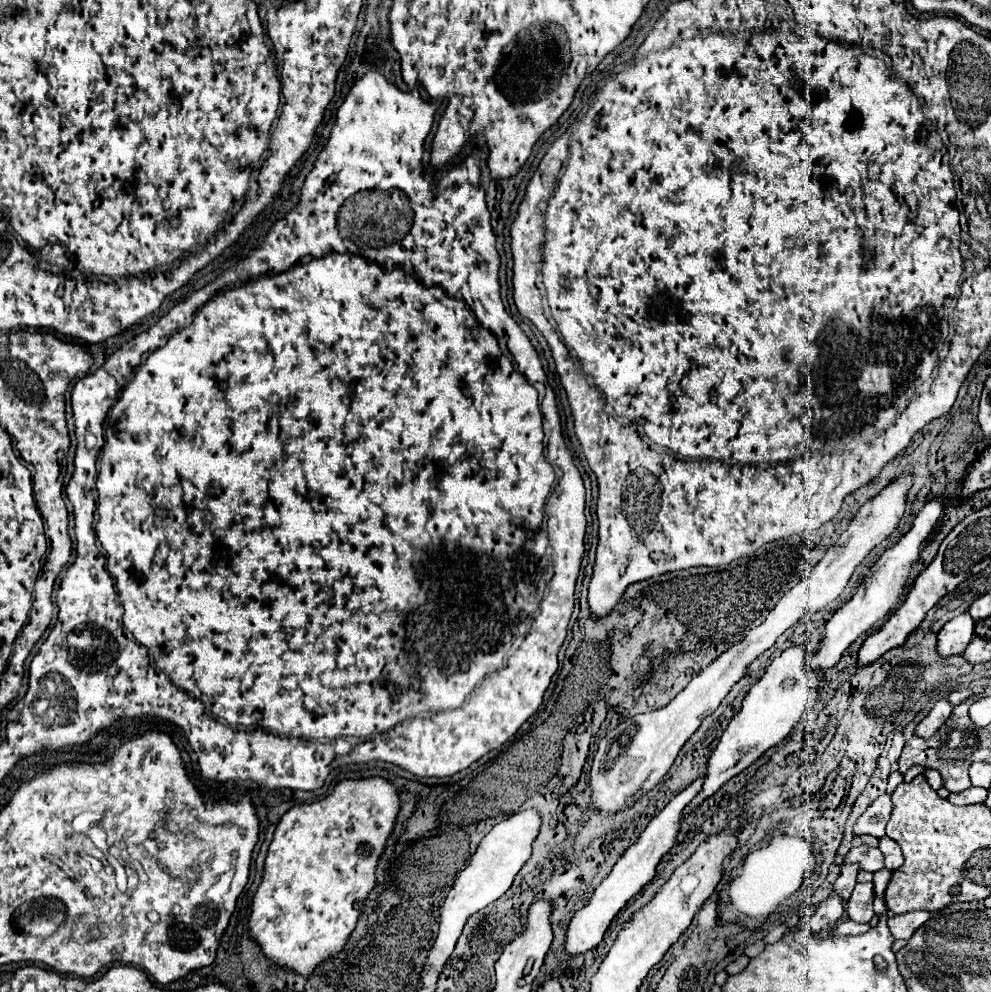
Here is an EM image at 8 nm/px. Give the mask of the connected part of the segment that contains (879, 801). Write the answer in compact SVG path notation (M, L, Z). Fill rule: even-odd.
M884 794L880 798L876 798L868 810L858 818L856 822L856 836L862 836L862 834L870 834L874 838L882 838L886 832L886 822L890 820L890 812L892 812L892 802L890 802L890 796Z

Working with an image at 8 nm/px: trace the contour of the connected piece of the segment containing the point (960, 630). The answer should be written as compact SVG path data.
M968 612L952 618L944 624L938 634L938 652L940 656L962 654L974 636L974 620Z

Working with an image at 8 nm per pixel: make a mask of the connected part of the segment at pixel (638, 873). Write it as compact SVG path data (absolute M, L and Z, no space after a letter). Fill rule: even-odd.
M700 778L690 784L684 792L680 792L676 798L672 798L664 810L660 810L652 820L650 824L646 826L646 830L640 834L640 838L620 856L620 860L612 866L610 874L596 886L594 894L590 896L588 904L584 908L580 908L568 928L566 928L566 942L564 942L564 950L566 950L566 956L572 958L572 956L578 956L578 954L584 954L592 948L596 948L600 942L602 942L602 936L606 932L606 928L610 926L612 918L626 906L628 900L632 900L656 874L656 866L660 862L660 858L674 846L674 840L676 840L676 834L680 830L680 824L682 824L682 816L680 812L684 810L684 806L688 804L688 800L692 800L692 796L696 796L696 792L700 790Z

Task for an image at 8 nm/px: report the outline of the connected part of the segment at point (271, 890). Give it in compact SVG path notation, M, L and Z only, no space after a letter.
M368 778L342 780L328 798L311 804L296 804L282 816L268 850L264 878L254 894L250 914L250 932L264 956L278 966L310 976L320 962L342 952L358 922L362 902L376 886L376 864L394 828L398 810L400 798L396 788L384 778Z

